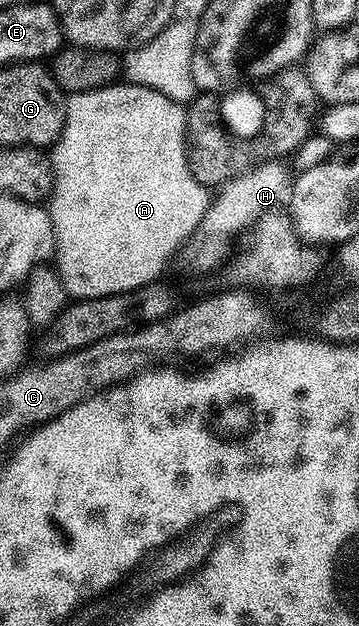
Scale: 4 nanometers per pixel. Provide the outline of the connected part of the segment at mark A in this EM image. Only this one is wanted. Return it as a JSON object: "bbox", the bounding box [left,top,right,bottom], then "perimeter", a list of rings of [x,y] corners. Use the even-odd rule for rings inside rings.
{"bbox":[48,81,212,300],"perimeter":[[[115,81],[109,87],[70,95],[66,99],[66,120],[58,139],[52,144],[48,158],[50,169],[54,173],[54,187],[48,196],[52,251],[54,247],[54,255],[58,258],[56,272],[62,286],[65,287],[67,296],[75,300],[104,299],[109,295],[135,291],[137,287],[145,287],[146,284],[155,282],[159,278],[158,274],[168,267],[178,248],[194,232],[212,198],[211,192],[192,177],[192,169],[186,160],[186,113],[183,104],[164,97],[164,93],[156,93],[156,89],[148,89],[135,83]]]}

